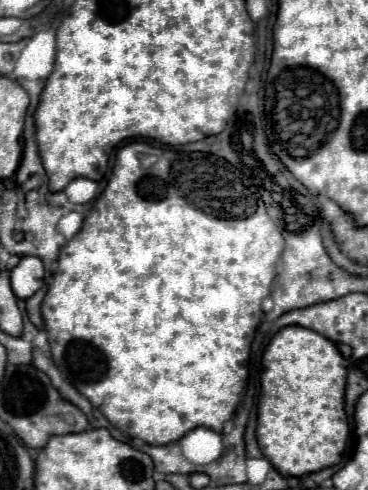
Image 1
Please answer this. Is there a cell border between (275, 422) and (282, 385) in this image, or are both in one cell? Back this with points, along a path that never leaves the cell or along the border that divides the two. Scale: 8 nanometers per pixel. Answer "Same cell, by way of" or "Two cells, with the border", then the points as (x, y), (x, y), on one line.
Same cell, by way of (279, 419), (286, 406)

